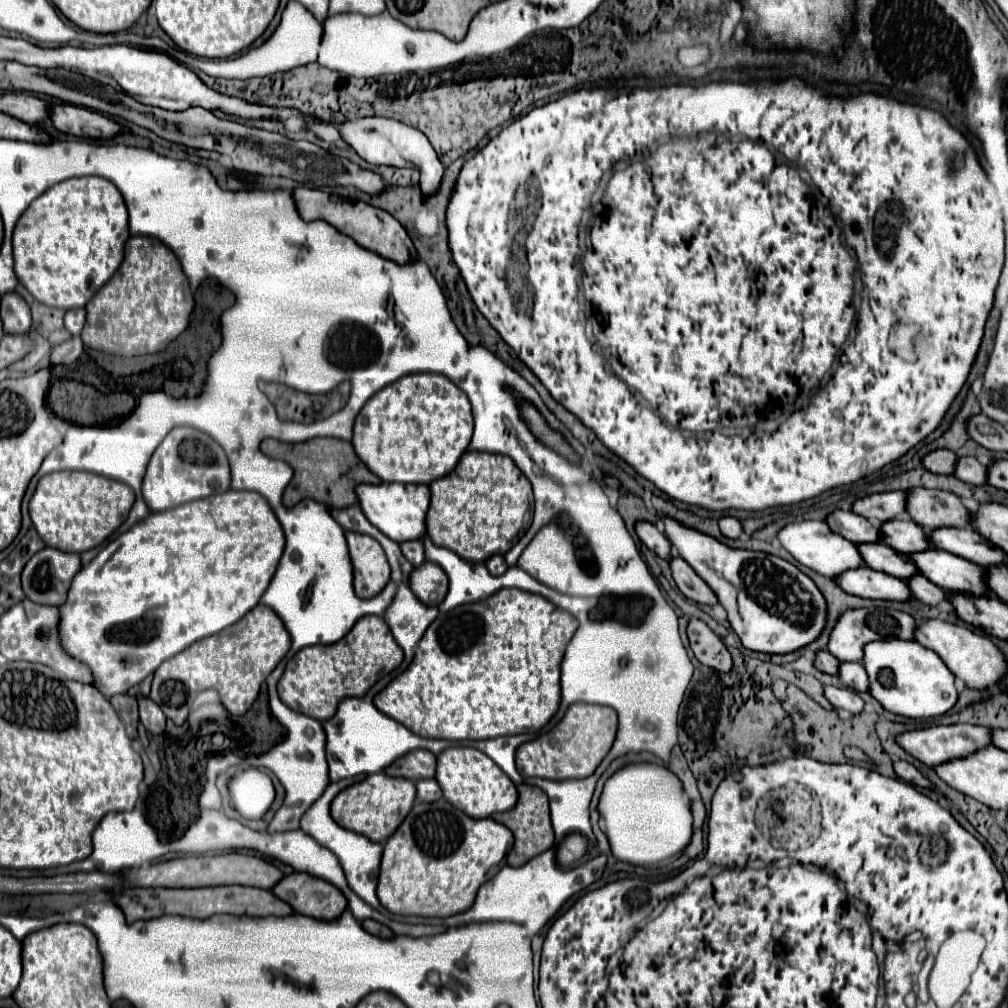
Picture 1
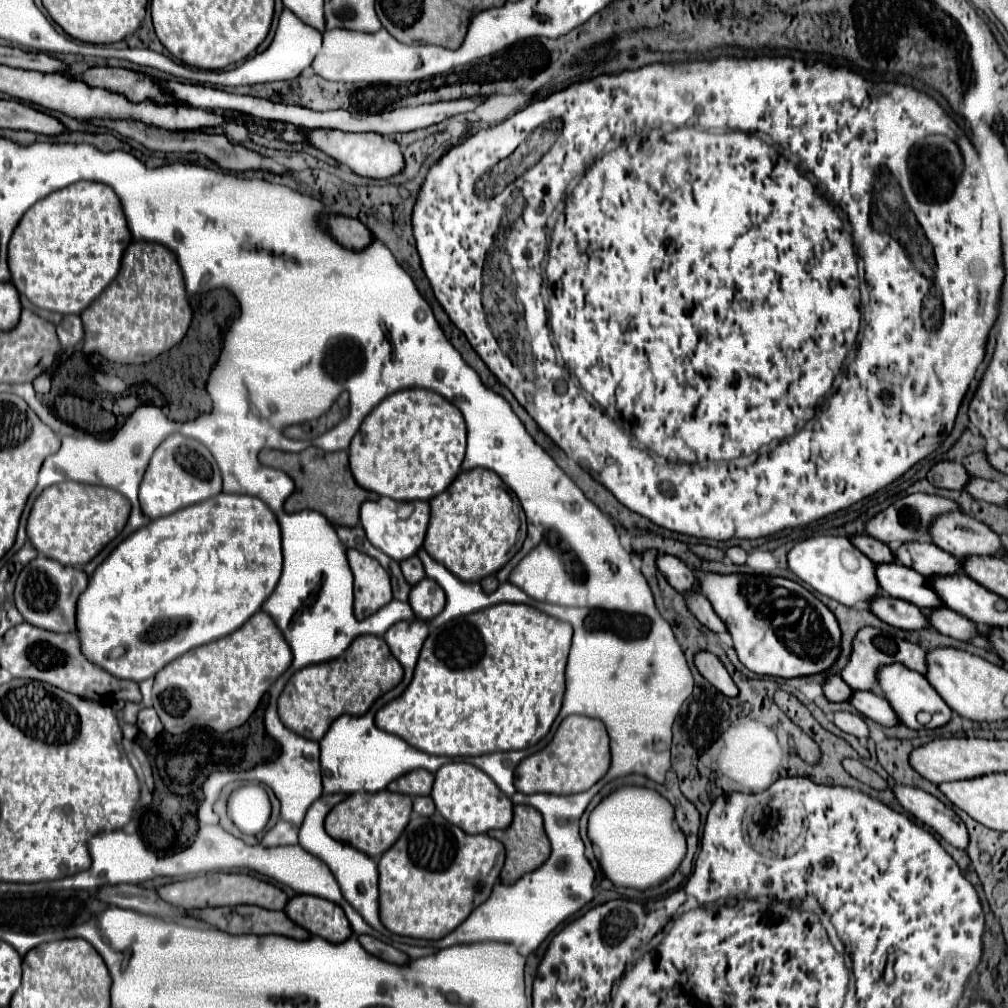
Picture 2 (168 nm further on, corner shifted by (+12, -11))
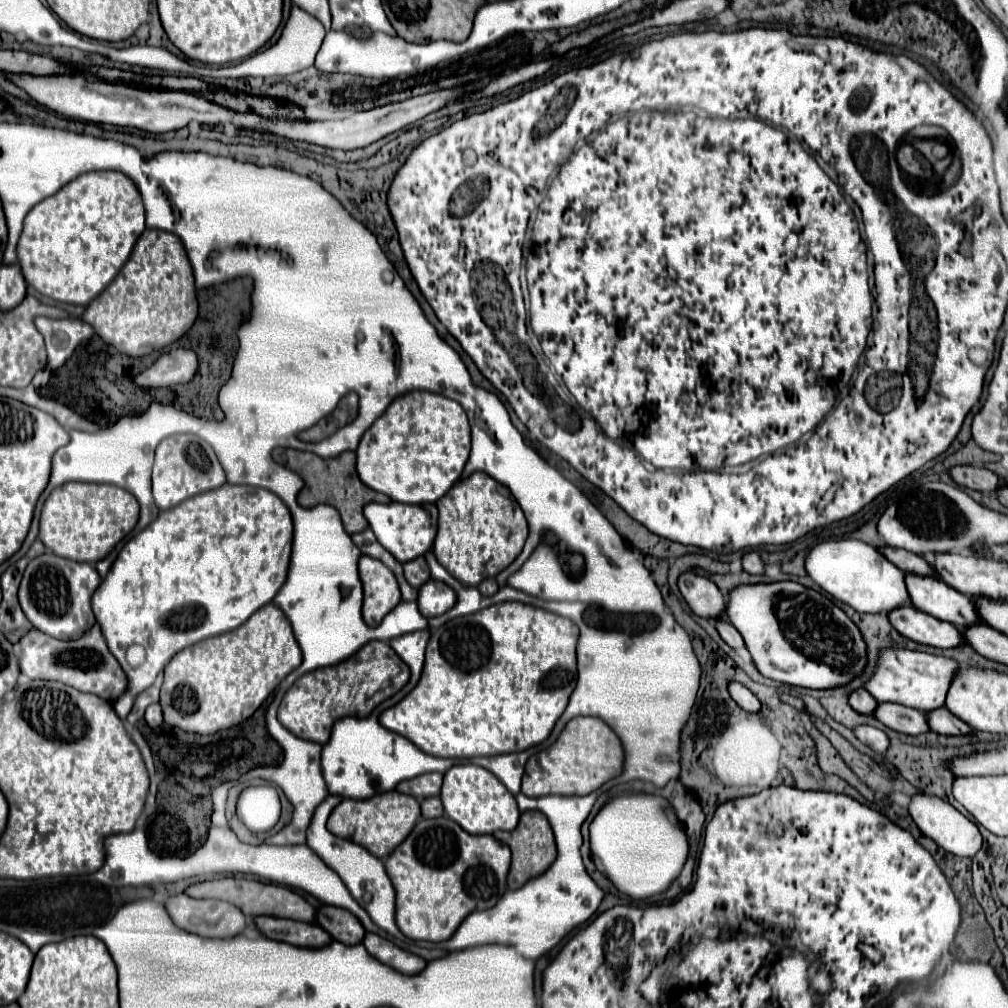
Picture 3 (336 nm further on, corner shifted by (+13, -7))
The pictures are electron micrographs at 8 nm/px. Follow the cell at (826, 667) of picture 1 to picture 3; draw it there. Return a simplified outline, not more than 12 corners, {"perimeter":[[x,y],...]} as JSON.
{"perimeter":[[869,691],[849,695],[849,705],[863,715],[873,715],[877,701]]}

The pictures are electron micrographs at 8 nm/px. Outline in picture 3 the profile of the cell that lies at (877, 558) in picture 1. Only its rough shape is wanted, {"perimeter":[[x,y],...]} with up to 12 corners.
{"perimeter":[[905,577],[913,607],[959,629],[977,605],[941,579]]}

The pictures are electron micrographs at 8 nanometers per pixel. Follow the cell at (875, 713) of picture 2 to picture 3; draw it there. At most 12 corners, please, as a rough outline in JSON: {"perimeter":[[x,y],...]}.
{"perimeter":[[879,703],[875,717],[905,735],[931,731],[911,707]]}

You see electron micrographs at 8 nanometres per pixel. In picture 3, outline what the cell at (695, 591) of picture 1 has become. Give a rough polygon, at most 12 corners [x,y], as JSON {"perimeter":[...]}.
{"perimeter":[[725,619],[717,621],[717,631],[729,647],[745,645],[739,631]]}

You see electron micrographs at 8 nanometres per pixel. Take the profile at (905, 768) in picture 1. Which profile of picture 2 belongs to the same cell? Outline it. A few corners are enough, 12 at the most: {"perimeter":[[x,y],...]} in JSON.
{"perimeter":[[896,785],[908,813],[958,849],[966,825],[950,807],[916,787]]}

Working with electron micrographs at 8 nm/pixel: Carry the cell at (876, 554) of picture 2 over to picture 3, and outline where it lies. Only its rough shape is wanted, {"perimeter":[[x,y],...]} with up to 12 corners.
{"perimeter":[[893,547],[881,549],[891,563],[905,573],[937,577],[921,555]]}

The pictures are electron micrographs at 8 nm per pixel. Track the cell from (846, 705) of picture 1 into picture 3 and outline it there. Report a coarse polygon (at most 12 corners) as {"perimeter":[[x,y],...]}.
{"perimeter":[[859,725],[855,735],[875,753],[885,753],[889,737],[869,725]]}

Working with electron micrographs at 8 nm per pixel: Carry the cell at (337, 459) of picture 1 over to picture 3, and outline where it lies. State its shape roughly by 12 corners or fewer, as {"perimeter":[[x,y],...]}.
{"perimeter":[[275,449],[273,459],[297,471],[341,513],[349,535],[367,529],[363,507],[391,499],[369,489],[355,453],[335,459]]}

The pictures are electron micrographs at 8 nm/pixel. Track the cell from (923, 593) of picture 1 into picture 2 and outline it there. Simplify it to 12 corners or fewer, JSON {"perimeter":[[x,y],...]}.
{"perimeter":[[948,607],[930,611],[928,623],[940,633],[962,639],[982,635],[970,619]]}

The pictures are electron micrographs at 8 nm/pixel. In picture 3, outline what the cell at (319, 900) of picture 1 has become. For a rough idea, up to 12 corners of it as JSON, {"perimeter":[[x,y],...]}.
{"perimeter":[[321,907],[317,923],[339,943],[365,937],[361,921],[339,907]]}

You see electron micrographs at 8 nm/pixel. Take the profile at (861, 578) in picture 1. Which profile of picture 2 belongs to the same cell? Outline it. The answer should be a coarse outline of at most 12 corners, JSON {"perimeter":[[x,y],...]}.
{"perimeter":[[876,595],[868,607],[878,619],[914,631],[928,625],[924,611],[902,599]]}

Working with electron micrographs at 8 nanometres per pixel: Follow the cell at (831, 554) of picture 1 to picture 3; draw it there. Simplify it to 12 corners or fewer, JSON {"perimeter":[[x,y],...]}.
{"perimeter":[[857,539],[823,541],[807,575],[859,613],[909,605],[905,573]]}

